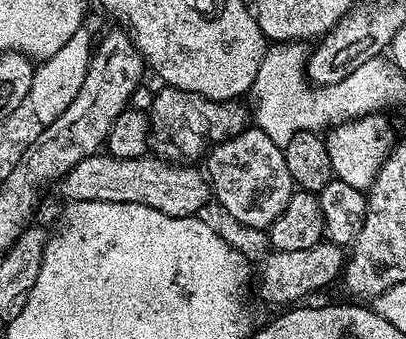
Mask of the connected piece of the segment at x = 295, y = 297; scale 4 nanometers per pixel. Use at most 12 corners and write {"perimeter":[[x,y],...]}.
{"perimeter":[[317,242],[274,250],[258,294],[286,308],[341,279],[347,251]]}

